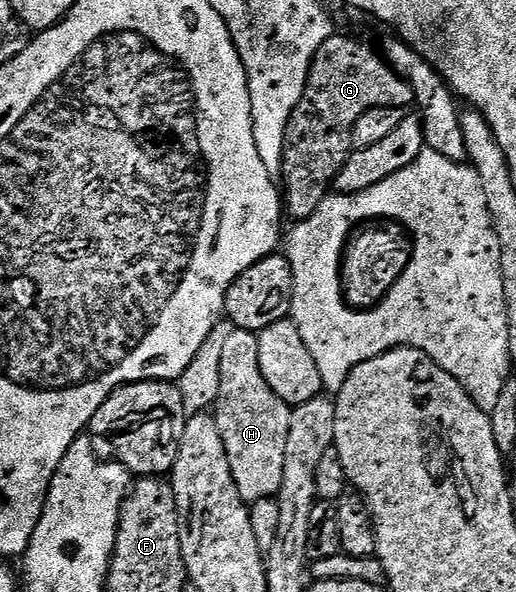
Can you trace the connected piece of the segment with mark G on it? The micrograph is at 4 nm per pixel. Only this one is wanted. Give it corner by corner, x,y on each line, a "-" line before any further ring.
332,35
321,43
319,53
321,61
323,57
323,85
312,84
303,90
303,98
291,110
285,135
283,136
283,189
282,192
288,193
291,197
299,197
306,187
307,181
316,177
317,180
323,181
329,175
339,172
340,166
347,159
347,154
352,152
351,147
351,128
353,123
370,109
393,109
402,111
410,102
414,102
416,97
414,91
395,73
384,58
378,52
373,53
367,46
362,45
359,41
354,41
351,37
339,37

